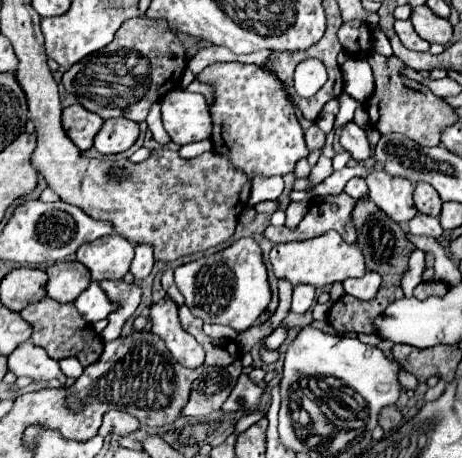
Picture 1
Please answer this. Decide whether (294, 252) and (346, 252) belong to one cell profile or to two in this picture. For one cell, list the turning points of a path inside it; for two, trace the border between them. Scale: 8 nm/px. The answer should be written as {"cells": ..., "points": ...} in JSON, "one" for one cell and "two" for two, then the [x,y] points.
{"cells":"one","points":[[320,256]]}

